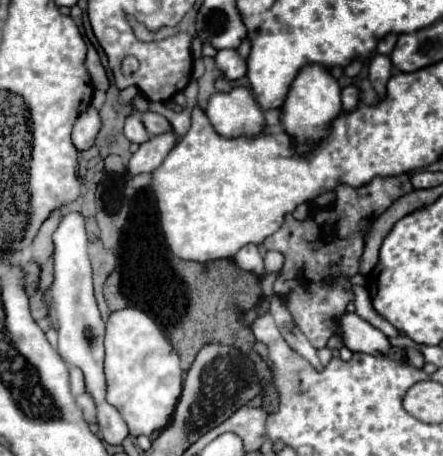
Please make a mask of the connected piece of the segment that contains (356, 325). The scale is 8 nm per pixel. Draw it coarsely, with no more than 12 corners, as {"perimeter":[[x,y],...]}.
{"perimeter":[[344,314],[340,336],[352,352],[384,356],[388,338],[358,314]]}

